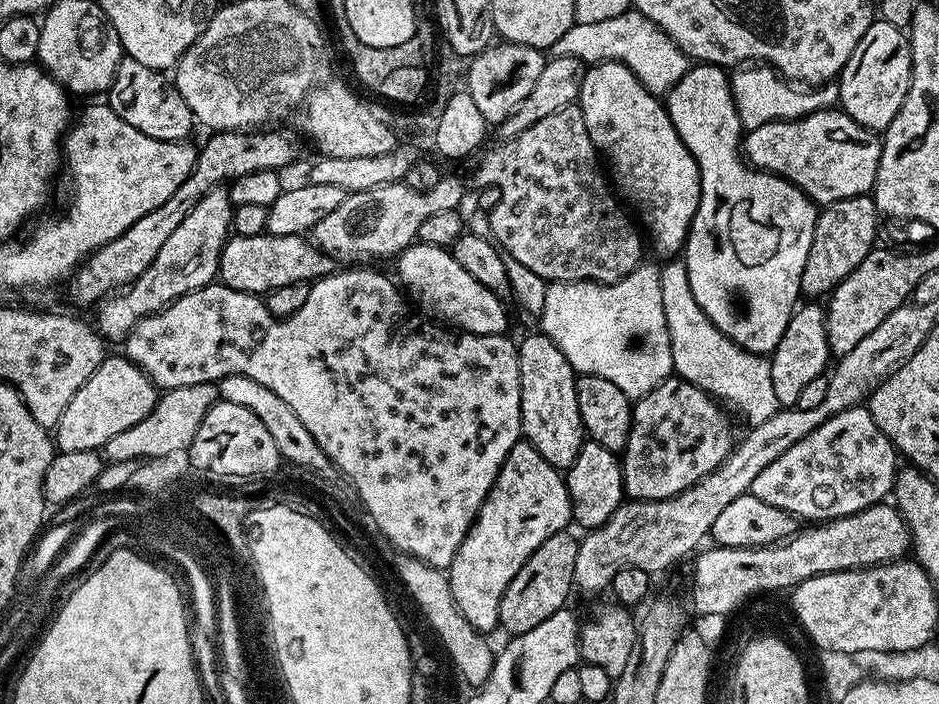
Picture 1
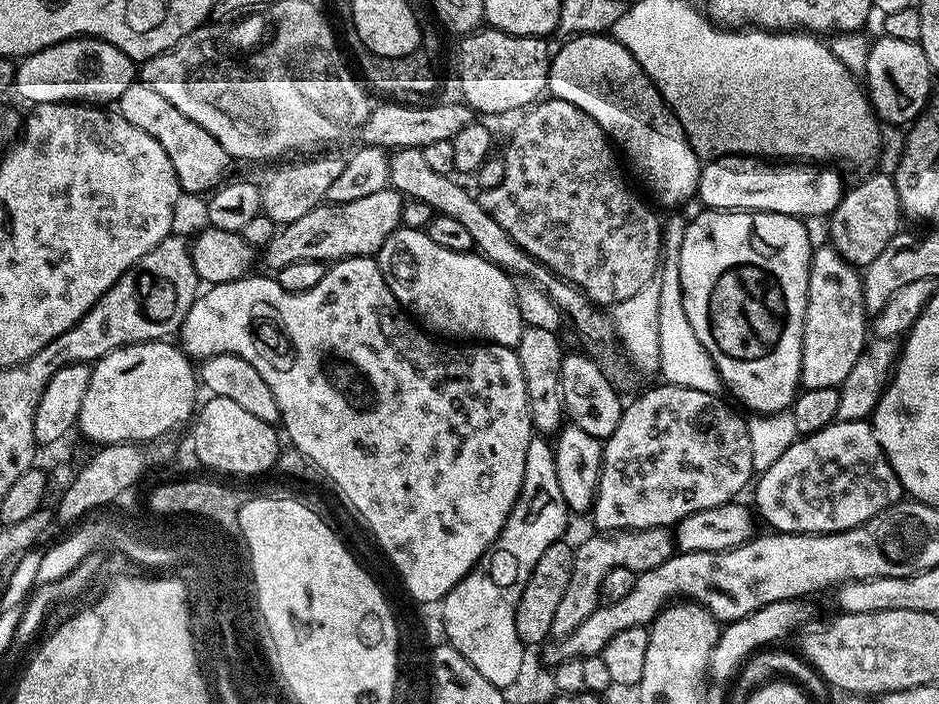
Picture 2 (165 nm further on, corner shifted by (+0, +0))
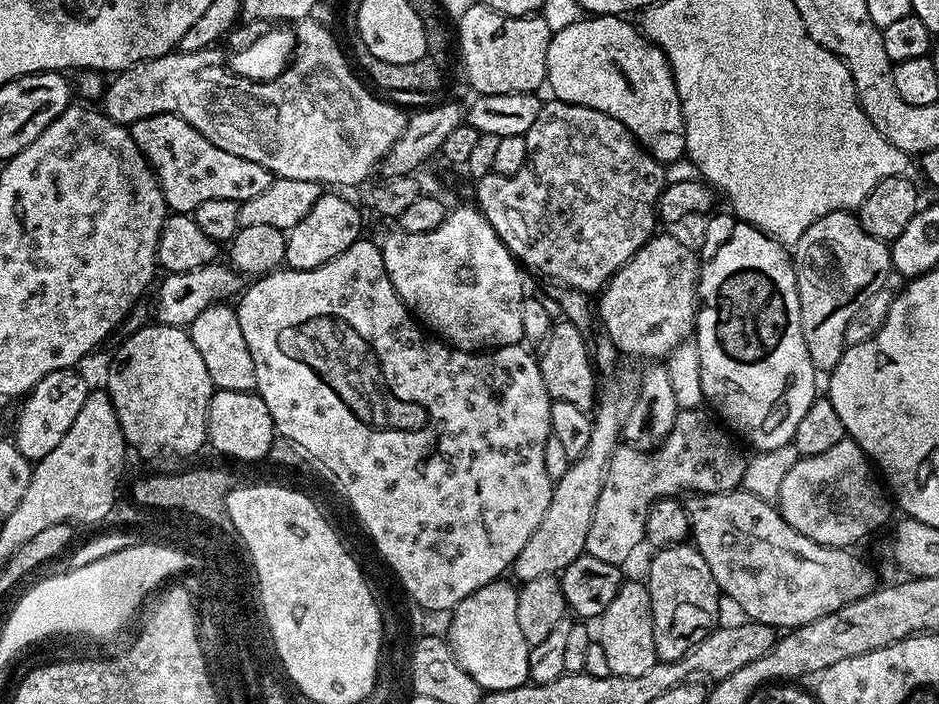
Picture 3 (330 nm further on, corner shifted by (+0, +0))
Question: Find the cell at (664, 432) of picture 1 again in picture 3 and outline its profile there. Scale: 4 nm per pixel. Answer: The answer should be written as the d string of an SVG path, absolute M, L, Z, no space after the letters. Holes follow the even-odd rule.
M703 407L677 411L670 434L666 434L663 442L651 450L639 446L618 446L612 451L608 458L604 479L600 482L598 502L594 506L594 518L590 518L590 534L586 534L584 550L587 555L599 558L601 562L623 565L624 560L631 558L632 551L639 544L645 543L646 514L654 500L676 498L681 495L679 492L718 494L734 492L741 487L746 463L745 454L743 456L740 453L741 445L729 435L723 423L717 422L711 415L708 417L704 411Z

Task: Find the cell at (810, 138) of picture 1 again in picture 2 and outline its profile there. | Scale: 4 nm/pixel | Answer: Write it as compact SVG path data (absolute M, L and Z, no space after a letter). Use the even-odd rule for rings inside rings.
M719 156L701 167L696 196L705 209L717 208L723 212L773 212L787 216L821 216L827 218L844 197L846 183L832 166L817 166L812 162L773 162L758 156Z

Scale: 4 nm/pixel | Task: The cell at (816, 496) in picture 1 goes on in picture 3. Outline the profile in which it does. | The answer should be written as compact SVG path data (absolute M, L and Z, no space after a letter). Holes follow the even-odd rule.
M847 436L825 454L799 457L779 486L776 504L786 522L800 534L835 548L853 547L887 522L892 507L871 461Z

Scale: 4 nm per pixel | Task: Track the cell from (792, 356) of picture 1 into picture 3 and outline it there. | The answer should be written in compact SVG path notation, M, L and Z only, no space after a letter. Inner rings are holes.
M831 212L798 238L794 246L796 265L796 285L798 286L798 306L802 318L802 334L806 338L806 350L812 359L812 365L821 373L831 373L838 366L846 347L846 326L850 318L874 294L885 291L888 275L893 275L892 250L885 241L874 238L862 230L859 215L847 212Z

